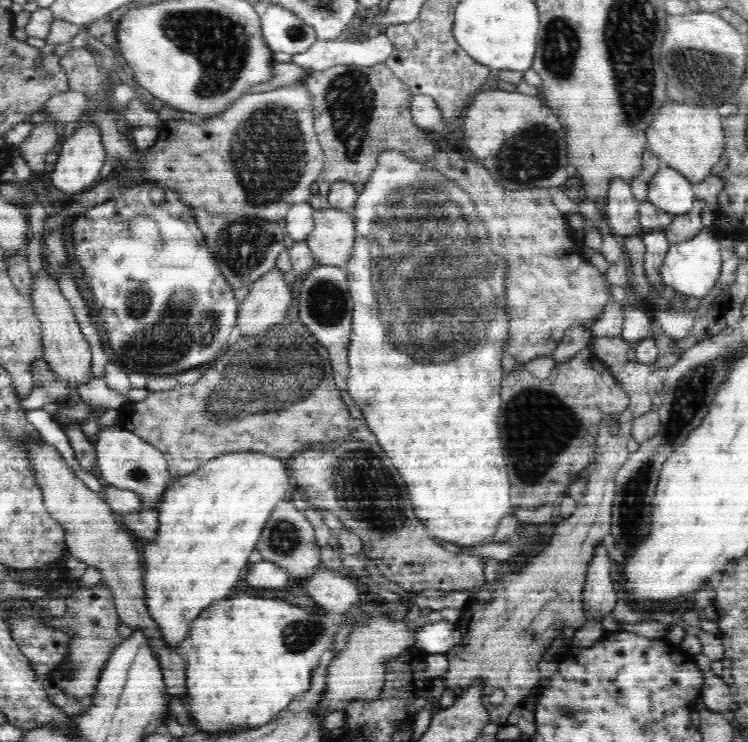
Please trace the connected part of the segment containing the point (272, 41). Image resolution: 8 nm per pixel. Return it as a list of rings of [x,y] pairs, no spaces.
[[[268,5],[260,15],[263,38],[273,53],[296,55],[316,42],[316,31],[285,5]]]

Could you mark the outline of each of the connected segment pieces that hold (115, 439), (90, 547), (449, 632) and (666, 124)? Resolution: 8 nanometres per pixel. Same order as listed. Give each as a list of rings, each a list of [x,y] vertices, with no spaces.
[[[119,424],[99,430],[96,441],[97,476],[108,485],[138,493],[144,508],[157,508],[164,491],[174,482],[164,456],[154,446],[133,432],[122,429]]]
[[[46,442],[42,446],[28,446],[32,469],[36,473],[36,485],[43,489],[43,501],[46,511],[53,520],[59,522],[66,534],[70,556],[84,562],[89,567],[96,567],[103,576],[103,584],[114,597],[117,616],[120,622],[126,623],[131,629],[137,626],[148,637],[157,636],[157,627],[148,612],[144,594],[143,567],[140,564],[140,554],[132,536],[122,526],[118,526],[113,511],[102,497],[101,492],[92,491],[74,471],[64,458]]]
[[[442,619],[435,623],[428,623],[416,632],[416,646],[421,653],[440,654],[451,650],[462,640],[462,633],[455,624]]]
[[[668,104],[656,114],[656,120],[646,132],[647,146],[658,156],[663,164],[678,171],[692,183],[700,183],[710,176],[714,164],[724,153],[725,136],[721,122],[724,115],[719,115],[712,108],[684,108],[684,104]]]

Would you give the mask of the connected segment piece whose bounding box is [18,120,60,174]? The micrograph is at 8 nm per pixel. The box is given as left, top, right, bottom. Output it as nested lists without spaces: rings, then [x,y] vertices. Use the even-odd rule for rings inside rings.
[[[54,122],[35,124],[30,134],[19,144],[18,149],[33,174],[44,171],[46,154],[57,146],[60,136]]]

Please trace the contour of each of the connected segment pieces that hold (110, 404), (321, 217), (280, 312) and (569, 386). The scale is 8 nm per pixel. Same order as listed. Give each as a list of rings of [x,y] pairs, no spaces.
[[[93,377],[91,382],[78,386],[78,393],[84,404],[90,409],[116,409],[124,405],[128,399],[124,394],[111,390],[103,377]]]
[[[330,207],[315,209],[314,230],[307,238],[317,264],[344,267],[355,241],[352,212]]]
[[[274,268],[255,280],[239,304],[237,322],[240,336],[256,335],[271,329],[287,316],[293,291],[286,273]]]
[[[590,346],[580,350],[566,364],[558,364],[546,380],[534,378],[528,370],[513,370],[506,373],[501,394],[500,434],[504,440],[504,454],[510,466],[512,480],[512,508],[536,509],[548,502],[554,503],[568,486],[580,476],[586,466],[594,462],[599,428],[604,422],[615,417],[615,425],[619,426],[618,418],[629,406],[628,394],[617,384],[610,369],[604,366],[592,366],[596,356]]]

